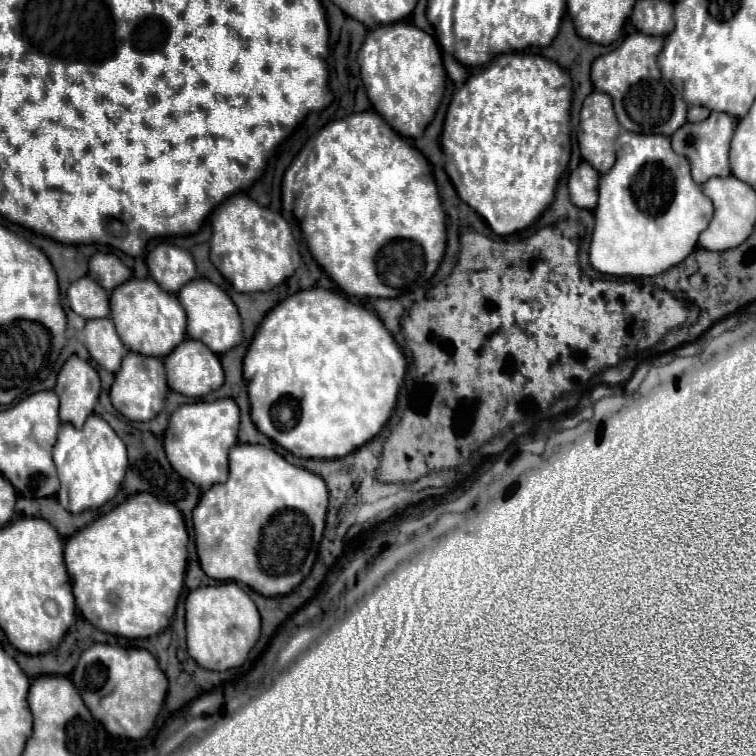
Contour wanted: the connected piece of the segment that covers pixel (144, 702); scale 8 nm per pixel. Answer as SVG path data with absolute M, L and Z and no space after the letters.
M92 644L82 652L74 672L70 674L76 690L92 716L118 738L144 738L164 704L168 680L158 668L156 658L142 648L120 648L110 644Z

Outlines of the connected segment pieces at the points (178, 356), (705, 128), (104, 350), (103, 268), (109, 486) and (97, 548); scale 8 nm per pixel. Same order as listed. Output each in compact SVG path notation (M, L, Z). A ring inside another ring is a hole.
M186 338L164 358L168 386L190 398L200 398L224 384L224 370L218 356L198 340Z
M712 112L706 120L698 124L686 122L684 128L680 128L680 132L672 134L672 148L676 154L684 156L690 162L692 178L696 180L696 184L704 184L704 180L710 180L712 176L730 176L728 150L730 150L734 126L736 126L736 118L722 112Z
M110 318L100 320L88 320L86 326L80 330L80 342L88 348L92 360L106 368L108 372L118 372L122 356L126 352L124 344L116 336L114 324Z
M98 252L90 258L88 276L92 280L96 280L104 290L112 292L116 286L124 284L132 276L132 270L126 268L114 254Z
M92 414L80 430L72 428L72 424L60 426L58 442L54 446L54 464L58 468L60 482L68 488L68 510L72 514L80 514L84 510L100 508L116 496L128 468L128 458L126 446L112 430L112 426L100 416Z
M148 492L134 494L132 498L128 498L126 502L122 502L120 506L116 506L112 512L108 512L102 518L94 520L92 524L88 524L86 528L82 528L80 532L76 532L74 536L70 536L65 541L64 561L66 568L68 568L68 574L70 574L77 609L88 622L96 626L96 628L108 632L108 634L118 634L118 636L124 636L124 638L150 638L154 634L160 634L162 630L166 630L170 626L170 620L172 620L174 610L176 610L178 596L182 592L182 584L184 584L184 576L187 569L187 544L188 532L186 524L184 524L184 518L182 518L182 514L180 514L180 510L176 506L160 502L160 500L156 500Z

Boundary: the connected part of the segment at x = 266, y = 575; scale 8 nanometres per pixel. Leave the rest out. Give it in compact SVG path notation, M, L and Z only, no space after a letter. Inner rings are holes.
M236 444L230 452L230 476L224 484L206 490L193 510L196 548L202 570L216 580L244 582L262 596L290 594L312 570L316 550L322 540L328 508L328 488L324 480L304 468L292 466L266 446Z

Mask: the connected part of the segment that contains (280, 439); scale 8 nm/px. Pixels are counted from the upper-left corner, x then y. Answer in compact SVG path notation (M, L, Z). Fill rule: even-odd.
M310 288L310 290L300 290L292 296L288 296L284 302L276 304L268 314L266 318L262 320L246 356L244 356L244 380L248 384L248 396L250 396L250 408L252 408L252 420L256 424L256 428L268 436L270 440L274 440L276 444L284 446L288 452L292 452L294 456L300 456L300 458L320 458L320 460L334 460L334 458L342 458L350 452L354 452L356 448L360 448L362 444L366 444L368 440L372 440L380 430L382 426L386 424L386 420L390 418L392 410L394 410L394 404L396 404L396 396L398 396L398 390L400 390L400 384L404 380L404 372L406 372L406 360L398 348L398 344L394 342L392 334L384 328L382 320L358 306L358 304L352 304L348 298L344 298L342 294L338 292L330 292L330 290L324 290L324 288Z

